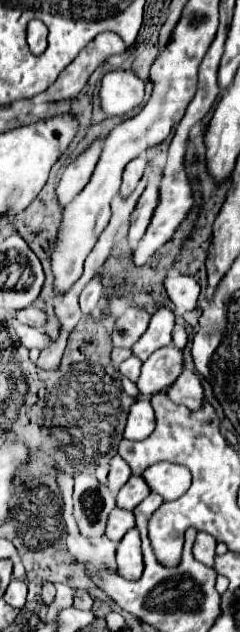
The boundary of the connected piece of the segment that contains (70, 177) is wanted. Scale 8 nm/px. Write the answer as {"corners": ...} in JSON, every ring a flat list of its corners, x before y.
{"corners":[[95,139,65,171,57,185,57,197,61,205,67,205,91,179,91,173,99,161,101,139]]}

